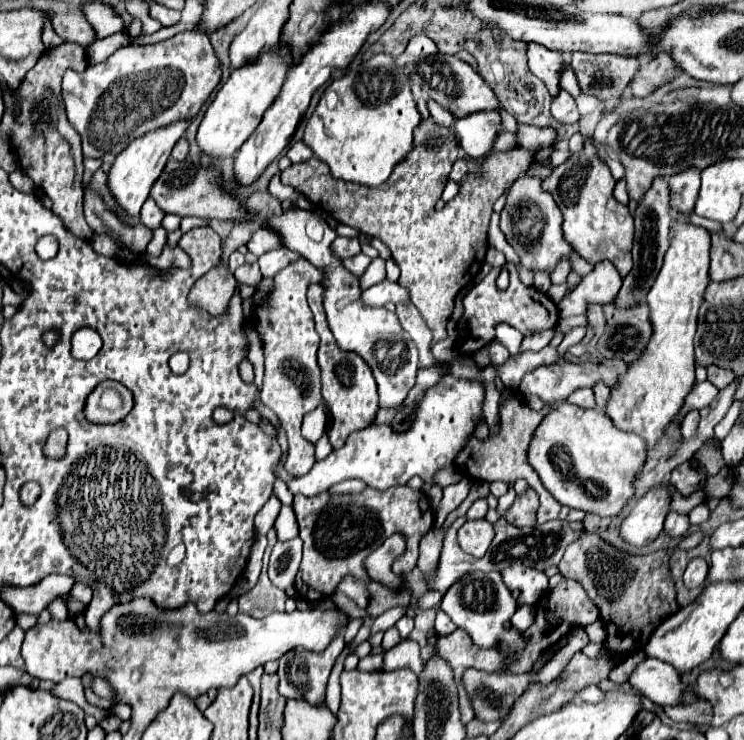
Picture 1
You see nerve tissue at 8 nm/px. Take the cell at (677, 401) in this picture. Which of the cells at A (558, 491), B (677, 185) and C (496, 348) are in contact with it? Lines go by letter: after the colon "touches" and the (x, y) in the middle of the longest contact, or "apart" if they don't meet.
A: touches (626, 431)
B: touches (681, 211)
C: apart

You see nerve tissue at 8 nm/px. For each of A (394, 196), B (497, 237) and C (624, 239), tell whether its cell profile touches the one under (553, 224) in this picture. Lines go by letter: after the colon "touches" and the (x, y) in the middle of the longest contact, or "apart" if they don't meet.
A: touches (515, 180)
B: touches (507, 240)
C: touches (561, 226)

